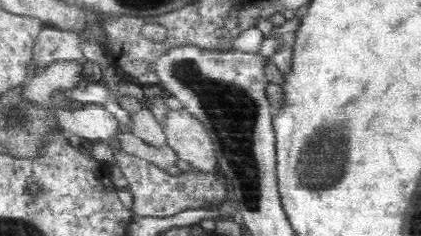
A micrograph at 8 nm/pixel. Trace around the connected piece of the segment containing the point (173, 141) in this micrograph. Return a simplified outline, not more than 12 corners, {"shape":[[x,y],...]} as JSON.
{"shape":[[183,108],[161,125],[177,158],[205,171],[217,167],[206,129]]}

